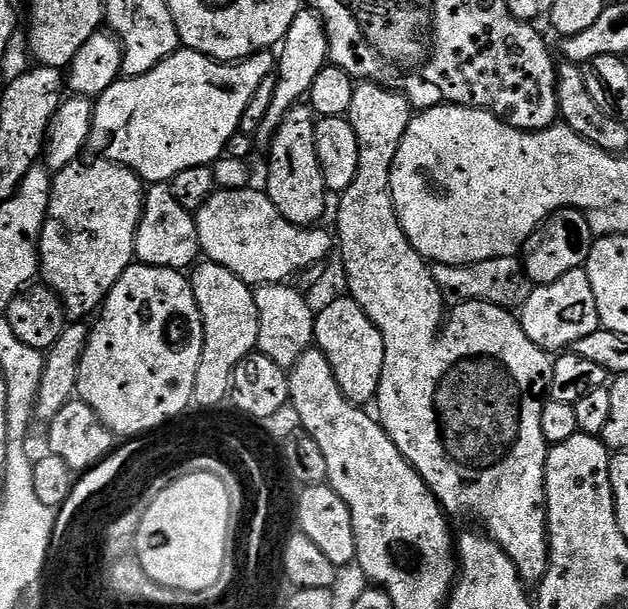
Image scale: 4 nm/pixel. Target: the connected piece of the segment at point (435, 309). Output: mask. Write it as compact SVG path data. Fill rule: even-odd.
M363 80L358 83L353 92L353 104L349 104L346 119L350 122L353 132L357 132L359 141L359 155L357 156L357 176L353 184L343 191L339 202L339 215L335 218L334 229L337 231L337 254L343 257L343 270L347 273L347 286L350 297L355 299L361 308L373 320L373 324L381 332L385 340L385 368L381 368L381 384L379 385L379 396L377 407L377 421L383 427L384 432L397 444L401 456L417 473L423 477L425 484L434 492L435 498L448 515L464 514L467 518L476 518L483 522L482 529L486 537L492 538L500 548L505 551L513 564L519 569L524 583L538 584L543 581L547 565L549 564L549 552L547 546L547 493L545 492L545 464L547 463L547 452L549 444L541 432L541 408L545 401L545 395L549 390L549 383L553 380L553 358L548 351L541 349L529 336L525 336L523 323L518 317L515 318L510 309L494 306L492 302L481 302L478 300L463 300L452 310L447 310L448 299L444 291L439 289L437 280L431 275L431 266L426 258L423 258L413 248L413 244L405 236L403 225L399 223L399 217L395 211L395 201L391 195L391 174L395 171L397 160L397 148L405 136L413 117L413 107L408 98L391 89L389 86L381 86L377 82Z

